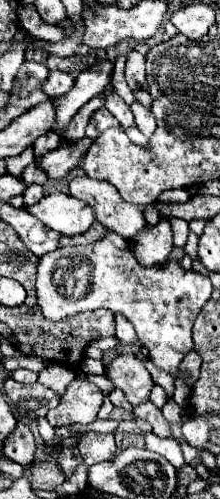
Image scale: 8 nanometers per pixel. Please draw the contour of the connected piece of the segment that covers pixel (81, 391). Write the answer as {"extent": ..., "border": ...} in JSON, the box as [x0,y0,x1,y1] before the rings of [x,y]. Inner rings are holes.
{"extent":[47,379,99,427],"border":[[[75,379],[67,387],[67,393],[63,395],[61,403],[47,413],[47,421],[53,427],[73,423],[89,425],[97,419],[97,413],[99,413],[99,387],[89,381]]]}

